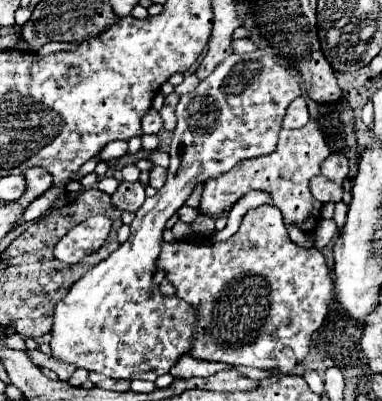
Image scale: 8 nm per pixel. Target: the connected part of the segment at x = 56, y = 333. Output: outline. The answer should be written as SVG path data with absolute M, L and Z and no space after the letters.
M255 51L227 57L193 93L179 99L167 181L157 195L147 197L139 207L131 223L129 239L75 281L67 295L55 305L49 343L53 359L113 379L155 381L189 351L191 329L195 325L193 307L175 297L163 299L151 281L157 271L153 269L153 261L163 241L161 233L165 223L185 205L197 183L229 171L243 159L271 153L277 145L285 105L301 95L299 89L301 81L297 71L291 69L285 59Z

